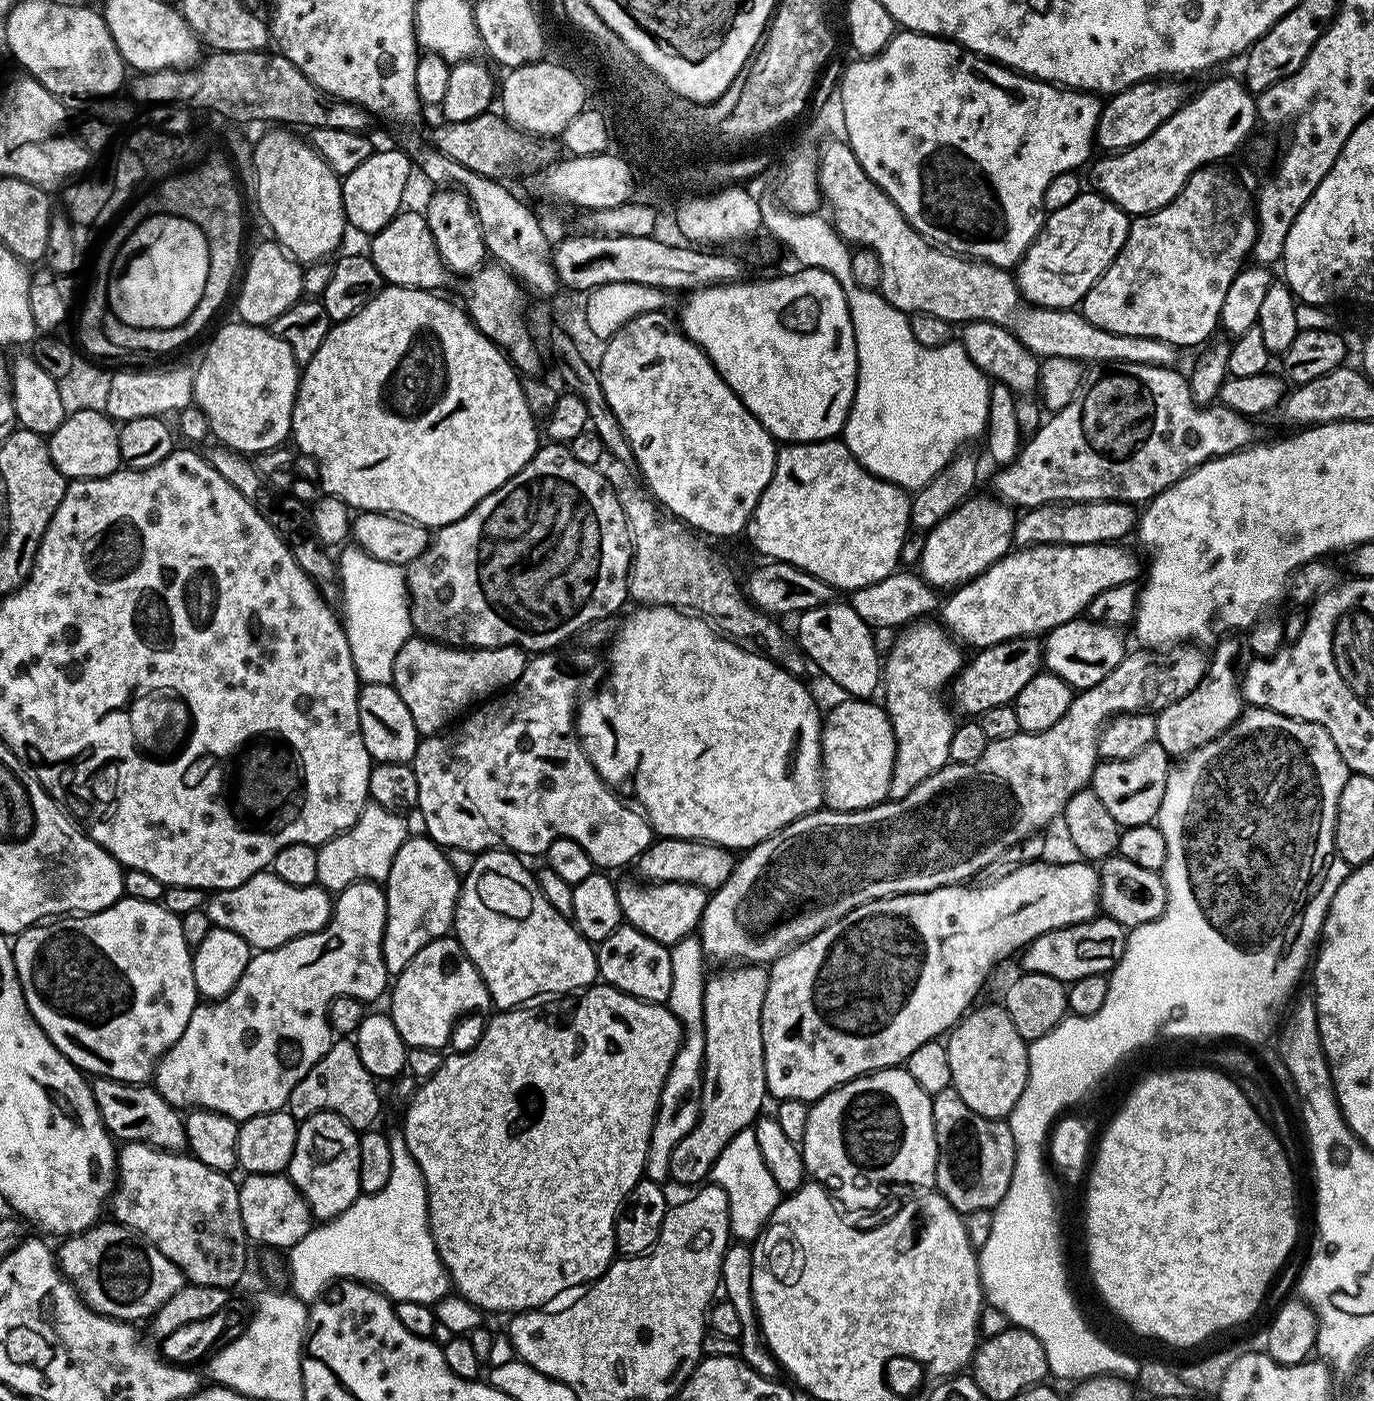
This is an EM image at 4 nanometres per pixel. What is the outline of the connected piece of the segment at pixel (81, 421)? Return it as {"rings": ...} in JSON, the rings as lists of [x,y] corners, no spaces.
{"rings":[[[95,407],[67,413],[58,430],[47,437],[47,442],[54,466],[58,466],[61,474],[72,480],[102,478],[121,467],[117,425]]]}

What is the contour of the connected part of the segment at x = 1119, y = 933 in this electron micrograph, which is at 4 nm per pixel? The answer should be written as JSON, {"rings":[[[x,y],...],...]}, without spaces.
{"rings":[[[1100,914],[1095,918],[1071,924],[1065,928],[1055,928],[1038,938],[1034,938],[1027,948],[1023,949],[1024,972],[1050,974],[1050,978],[1058,978],[1071,982],[1087,976],[1103,976],[1111,973],[1124,953],[1126,930],[1118,922]]]}

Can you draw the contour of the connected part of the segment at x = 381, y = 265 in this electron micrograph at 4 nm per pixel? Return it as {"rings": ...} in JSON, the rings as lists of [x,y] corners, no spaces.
{"rings":[[[402,210],[382,230],[371,237],[370,258],[385,285],[397,288],[427,288],[440,290],[446,277],[444,259],[438,246],[434,246],[434,234],[430,234],[427,215],[423,211]]]}

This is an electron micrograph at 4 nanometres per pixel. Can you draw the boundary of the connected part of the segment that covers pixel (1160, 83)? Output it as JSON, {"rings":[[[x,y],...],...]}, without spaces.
{"rings":[[[1160,78],[1144,80],[1140,84],[1131,84],[1126,90],[1115,93],[1112,100],[1100,109],[1098,126],[1096,127],[1096,144],[1104,147],[1105,153],[1124,152],[1127,148],[1133,148],[1136,144],[1146,142],[1162,122],[1169,120],[1184,103],[1183,83],[1172,78]]]}

